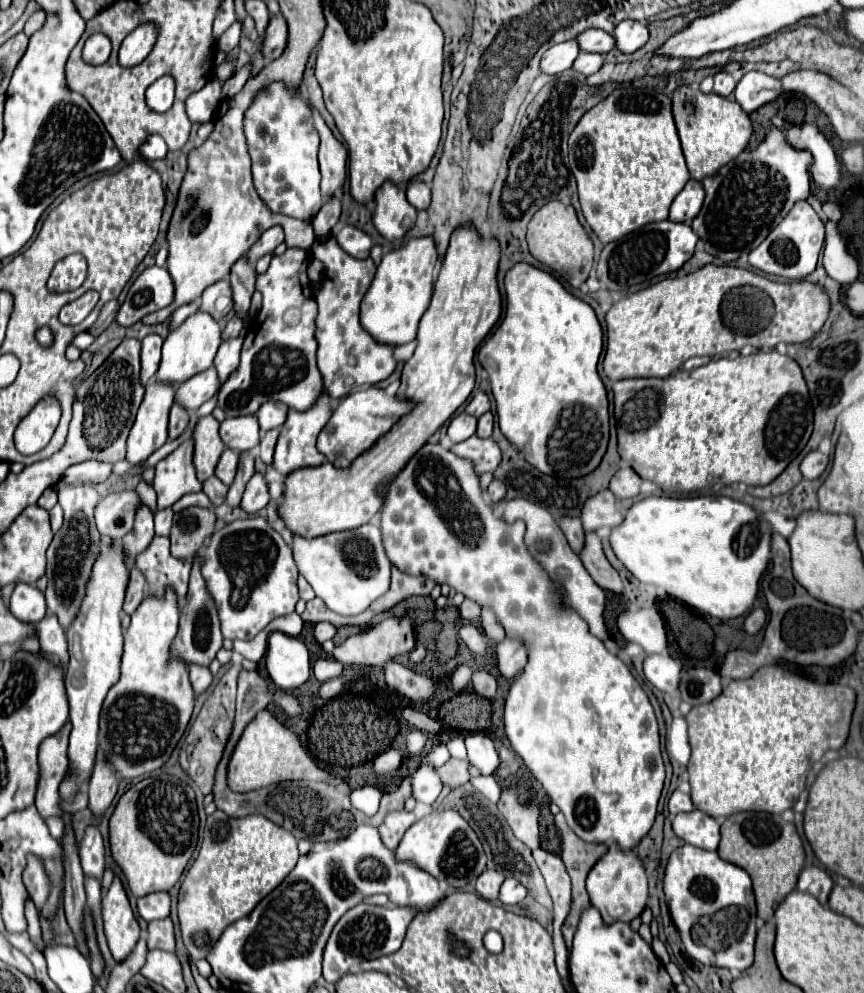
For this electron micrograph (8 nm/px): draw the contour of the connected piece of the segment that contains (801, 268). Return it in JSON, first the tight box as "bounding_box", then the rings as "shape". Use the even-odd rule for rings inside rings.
{"bounding_box":[749,201,825,279],"shape":[[[799,201],[791,213],[777,225],[767,239],[749,253],[749,263],[769,275],[779,275],[785,279],[805,279],[817,267],[819,253],[825,243],[825,223],[815,213],[807,201]]]}

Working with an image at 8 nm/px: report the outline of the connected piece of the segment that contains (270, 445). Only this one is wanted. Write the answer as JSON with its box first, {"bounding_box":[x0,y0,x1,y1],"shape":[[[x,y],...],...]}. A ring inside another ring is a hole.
{"bounding_box":[259,429,279,465],"shape":[[[271,429],[265,433],[265,437],[259,443],[259,457],[265,465],[273,463],[273,449],[275,449],[275,441],[279,437],[279,429]]]}

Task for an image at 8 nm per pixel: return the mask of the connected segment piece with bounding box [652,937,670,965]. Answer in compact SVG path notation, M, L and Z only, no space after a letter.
M659 937L653 938L652 940L653 951L659 958L659 960L663 963L663 965L667 965L670 962L670 957L667 952L665 943L660 940Z

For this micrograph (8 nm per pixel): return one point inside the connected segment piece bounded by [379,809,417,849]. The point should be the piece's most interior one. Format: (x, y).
(396, 823)

